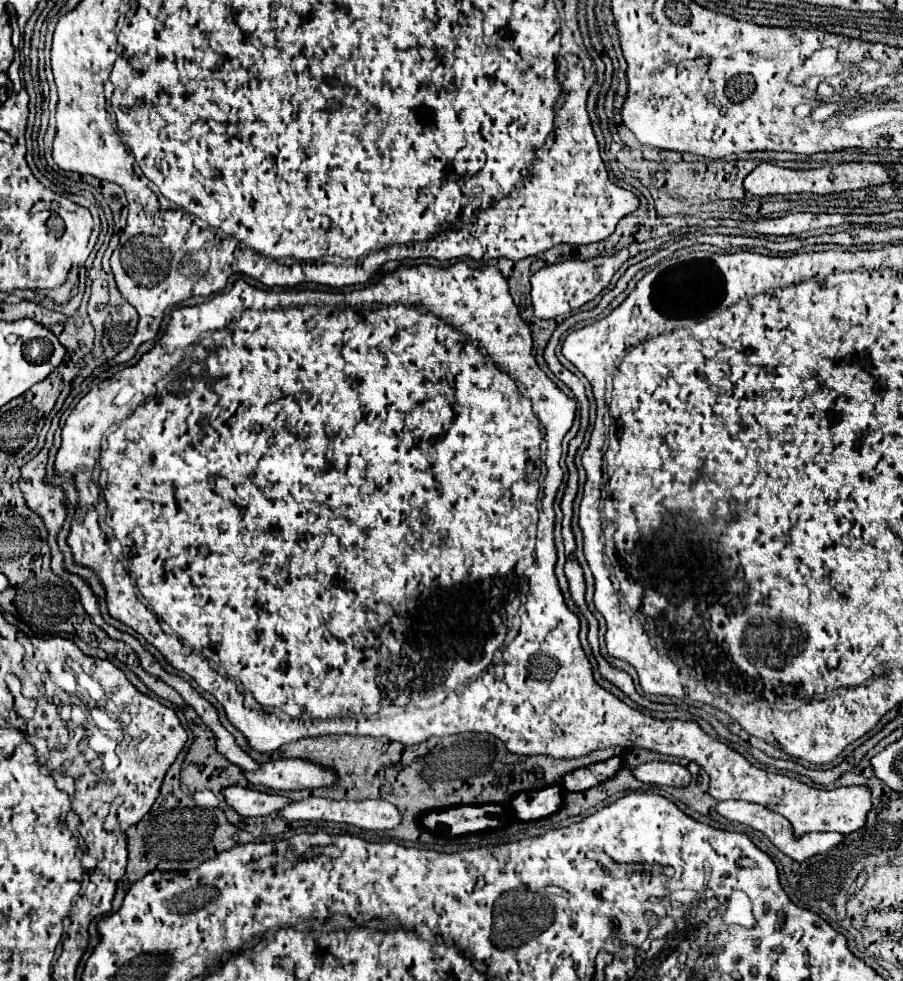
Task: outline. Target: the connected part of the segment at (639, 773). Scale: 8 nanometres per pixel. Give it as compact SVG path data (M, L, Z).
M664 761L642 763L632 769L632 775L642 783L672 785L672 787L684 787L692 779L686 767L676 765L676 763L664 763Z

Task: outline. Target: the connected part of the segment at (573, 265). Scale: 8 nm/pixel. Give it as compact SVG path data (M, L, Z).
M650 241L648 243L640 243L640 245L630 245L628 249L622 249L612 257L596 257L596 259L590 259L590 261L568 259L568 261L554 263L554 265L548 265L548 267L536 271L532 275L532 279L530 279L530 283L532 283L534 317L538 317L538 319L554 319L558 315L566 315L570 311L576 311L584 303L592 301L604 287L608 287L608 283L610 283L612 275L616 273L616 269L624 261L628 261L630 257L634 257L636 253L640 253L646 247L650 247Z

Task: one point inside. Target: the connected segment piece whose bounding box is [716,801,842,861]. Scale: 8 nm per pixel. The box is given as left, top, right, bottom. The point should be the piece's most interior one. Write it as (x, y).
(777, 828)

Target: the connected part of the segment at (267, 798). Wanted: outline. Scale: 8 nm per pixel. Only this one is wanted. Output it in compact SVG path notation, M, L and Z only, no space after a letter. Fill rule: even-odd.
M230 785L222 789L226 803L242 817L258 817L258 815L272 815L280 807L288 805L290 799L276 793L262 793L250 787Z

